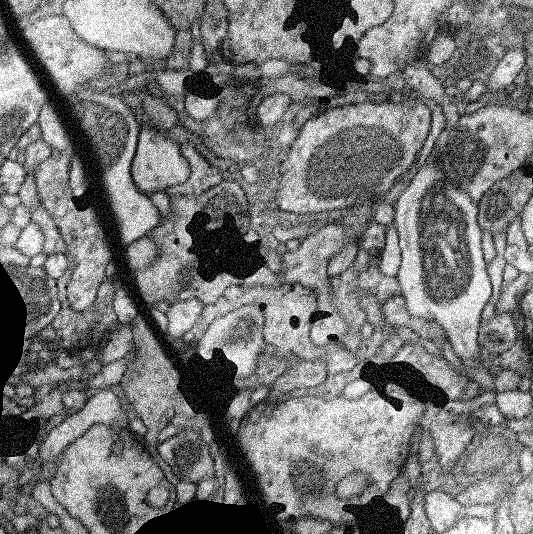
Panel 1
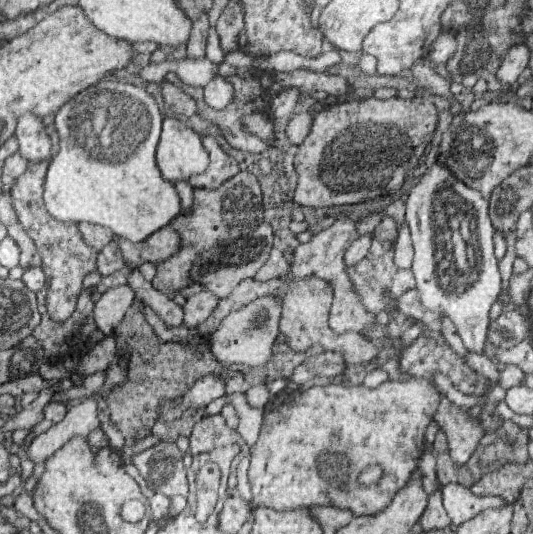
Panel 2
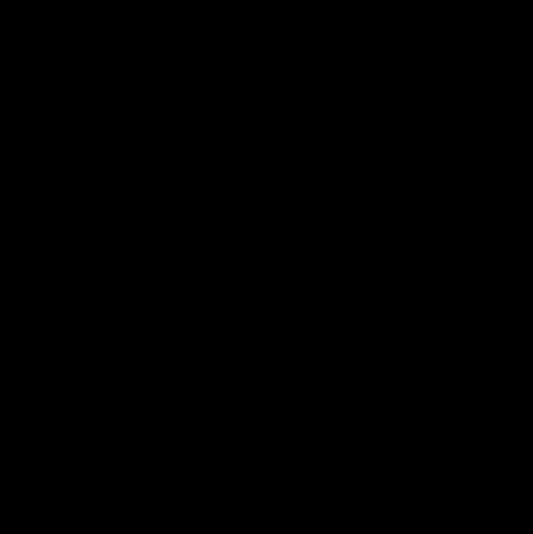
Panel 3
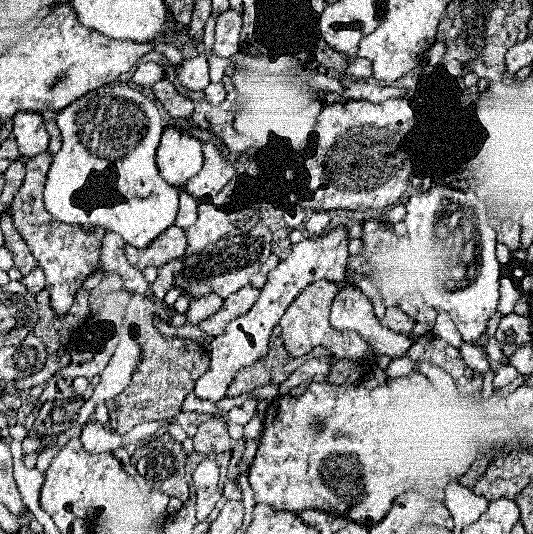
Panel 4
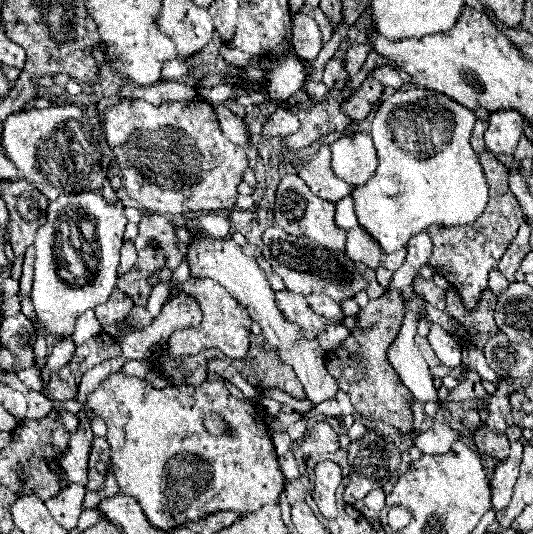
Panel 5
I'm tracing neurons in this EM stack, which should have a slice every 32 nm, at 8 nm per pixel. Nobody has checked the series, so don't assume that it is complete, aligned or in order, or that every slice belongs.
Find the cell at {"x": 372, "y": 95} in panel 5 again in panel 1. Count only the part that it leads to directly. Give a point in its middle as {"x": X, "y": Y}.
{"x": 161, "y": 113}

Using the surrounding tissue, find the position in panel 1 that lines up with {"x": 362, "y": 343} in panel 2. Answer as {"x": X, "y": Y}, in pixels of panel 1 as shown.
{"x": 343, "y": 354}

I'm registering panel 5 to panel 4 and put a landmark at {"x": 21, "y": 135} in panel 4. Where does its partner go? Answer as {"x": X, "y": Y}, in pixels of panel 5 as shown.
{"x": 511, "y": 135}

